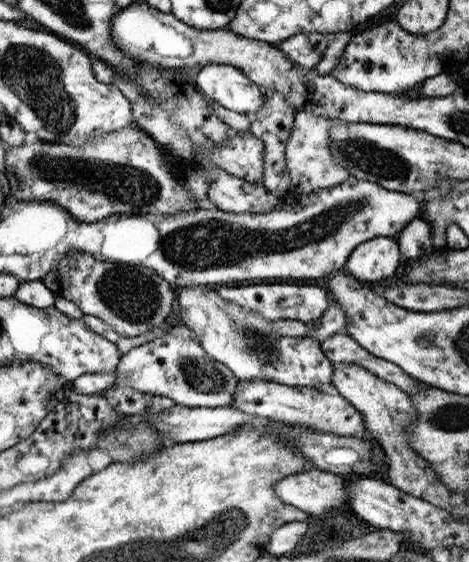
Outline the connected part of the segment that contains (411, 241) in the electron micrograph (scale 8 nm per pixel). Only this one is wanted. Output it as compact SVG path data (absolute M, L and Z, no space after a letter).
M422 217L412 220L395 239L407 259L417 259L437 249L432 244L432 230Z

